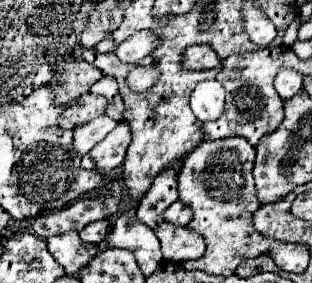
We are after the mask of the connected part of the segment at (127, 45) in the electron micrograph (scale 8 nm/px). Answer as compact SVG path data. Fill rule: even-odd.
M137 31L135 35L131 35L129 39L125 39L117 46L114 41L113 47L101 45L101 49L99 49L99 45L101 42L96 46L98 53L113 52L123 63L139 63L143 57L147 57L155 51L155 47L159 45L159 35L153 31Z

